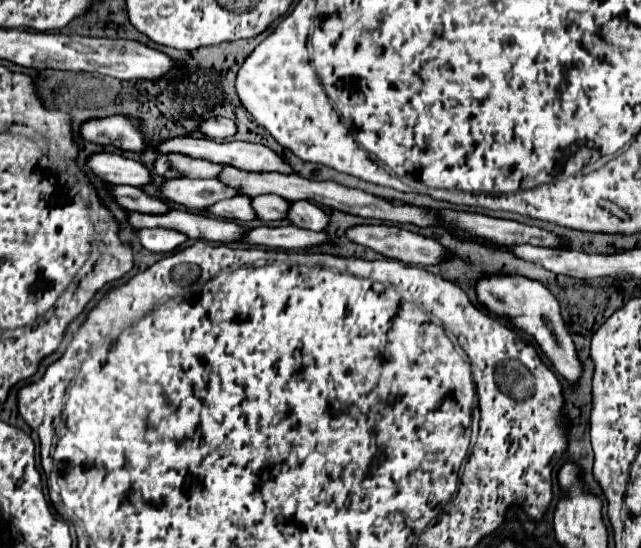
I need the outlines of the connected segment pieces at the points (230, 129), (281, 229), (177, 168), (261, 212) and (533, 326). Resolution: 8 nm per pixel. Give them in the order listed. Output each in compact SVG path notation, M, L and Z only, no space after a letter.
M210 118L210 120L204 120L200 122L200 128L198 128L206 138L212 138L212 140L226 140L226 138L232 138L236 134L236 124L228 118Z
M292 224L286 226L256 226L248 230L244 240L238 240L238 246L256 246L264 244L268 248L284 248L284 250L298 250L322 244L328 240L326 232L312 232Z
M160 154L152 166L162 178L216 178L222 170L220 164L194 160L182 154Z
M260 194L252 198L252 208L256 216L264 222L272 220L284 220L286 210L288 210L288 200L276 196L276 194Z
M482 274L476 280L476 296L480 304L484 304L490 312L508 318L516 328L532 334L540 348L546 352L546 356L552 360L554 368L566 380L576 382L580 378L582 366L576 356L576 348L568 334L568 328L564 326L564 320L560 316L560 306L542 282L518 274Z

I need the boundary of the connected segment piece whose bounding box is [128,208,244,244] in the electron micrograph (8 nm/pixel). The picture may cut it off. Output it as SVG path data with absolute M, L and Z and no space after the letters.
M168 210L162 216L156 214L142 214L142 212L128 212L128 224L132 228L170 228L186 234L194 240L212 240L212 242L236 242L244 228L240 228L236 222L214 218L208 214L198 212L186 212L186 210Z

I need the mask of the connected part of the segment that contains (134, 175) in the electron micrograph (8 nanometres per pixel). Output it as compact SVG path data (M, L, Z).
M96 152L88 156L86 166L94 172L94 176L110 184L130 184L130 186L150 184L150 172L146 170L146 166L122 154Z

